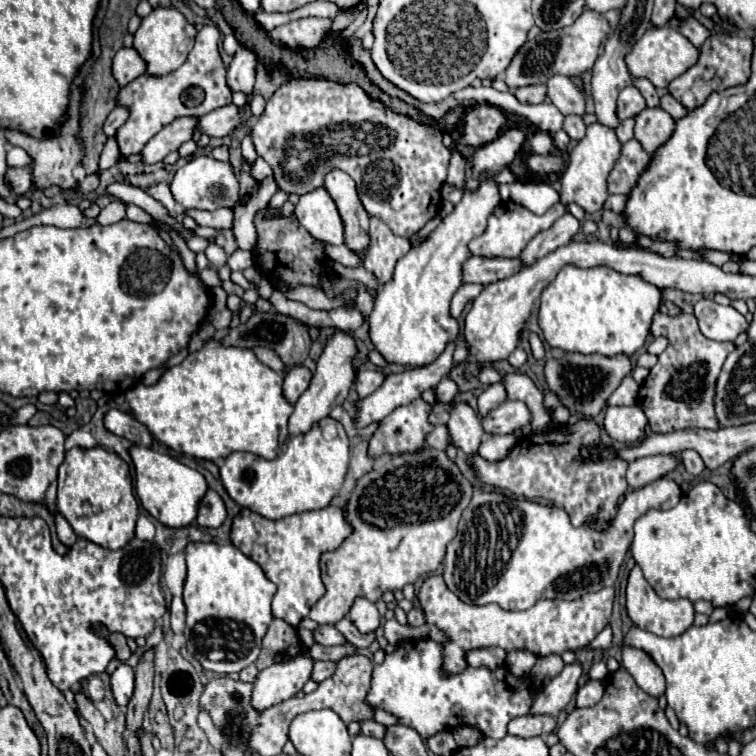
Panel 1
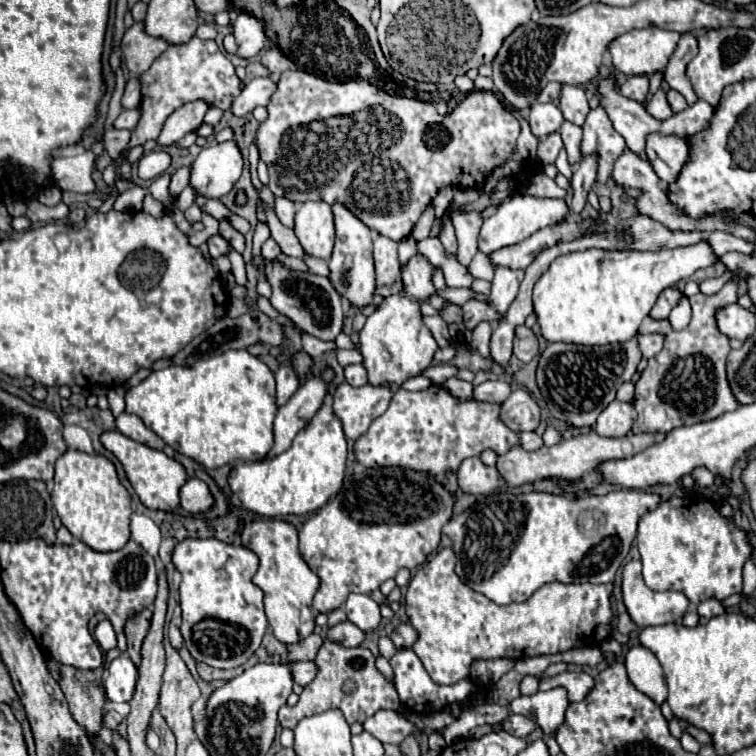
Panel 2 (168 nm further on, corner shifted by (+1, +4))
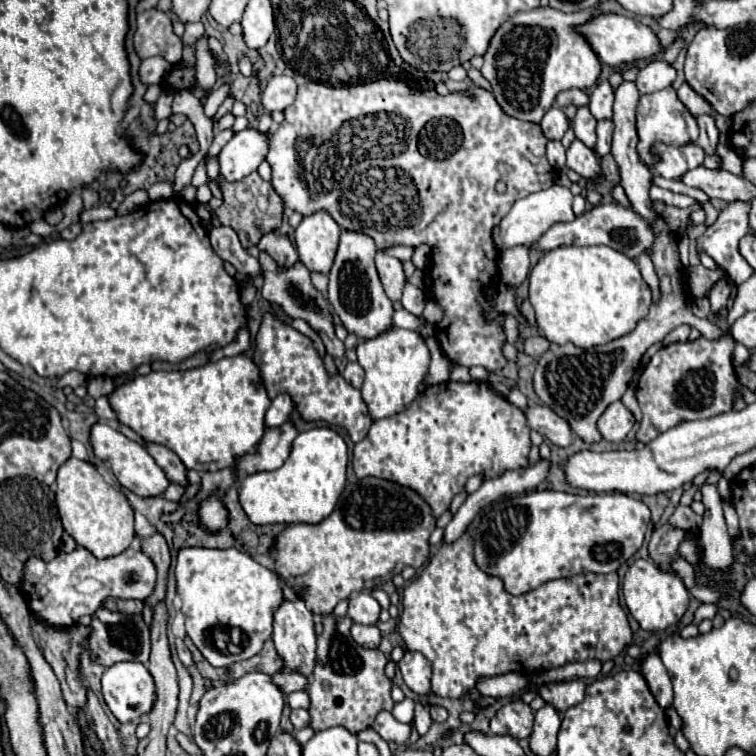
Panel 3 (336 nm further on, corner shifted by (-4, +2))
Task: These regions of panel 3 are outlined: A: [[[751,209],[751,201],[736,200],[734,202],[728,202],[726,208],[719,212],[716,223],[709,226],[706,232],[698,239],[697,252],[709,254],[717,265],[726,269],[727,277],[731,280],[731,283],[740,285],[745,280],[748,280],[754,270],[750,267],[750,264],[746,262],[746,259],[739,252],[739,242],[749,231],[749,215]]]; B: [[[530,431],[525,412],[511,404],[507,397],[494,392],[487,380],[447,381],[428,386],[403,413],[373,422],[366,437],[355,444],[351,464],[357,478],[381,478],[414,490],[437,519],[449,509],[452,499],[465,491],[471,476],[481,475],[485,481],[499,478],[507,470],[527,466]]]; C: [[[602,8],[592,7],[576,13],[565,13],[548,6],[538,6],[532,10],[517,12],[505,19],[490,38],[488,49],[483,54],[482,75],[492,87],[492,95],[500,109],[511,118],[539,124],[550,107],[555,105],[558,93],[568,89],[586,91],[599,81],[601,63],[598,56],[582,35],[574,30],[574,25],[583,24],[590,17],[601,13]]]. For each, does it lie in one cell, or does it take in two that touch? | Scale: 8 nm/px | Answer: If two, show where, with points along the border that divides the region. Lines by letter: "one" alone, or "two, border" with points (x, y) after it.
A: one
B: one
C: one

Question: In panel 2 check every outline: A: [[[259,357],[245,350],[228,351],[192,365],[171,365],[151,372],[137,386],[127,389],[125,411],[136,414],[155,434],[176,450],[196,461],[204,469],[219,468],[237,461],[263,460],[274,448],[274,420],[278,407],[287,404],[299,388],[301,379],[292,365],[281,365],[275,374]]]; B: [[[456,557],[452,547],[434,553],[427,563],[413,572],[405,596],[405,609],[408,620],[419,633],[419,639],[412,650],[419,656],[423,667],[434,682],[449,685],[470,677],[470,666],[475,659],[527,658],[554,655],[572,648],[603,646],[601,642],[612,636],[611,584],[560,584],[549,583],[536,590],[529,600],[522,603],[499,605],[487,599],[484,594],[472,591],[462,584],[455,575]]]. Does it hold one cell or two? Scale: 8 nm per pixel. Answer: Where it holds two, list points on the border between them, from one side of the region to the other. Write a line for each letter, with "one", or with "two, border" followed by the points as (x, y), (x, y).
A: two, border (274, 374), (275, 400), (278, 406)
B: one

